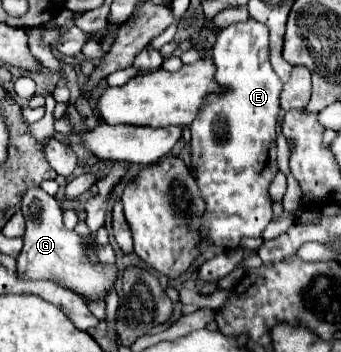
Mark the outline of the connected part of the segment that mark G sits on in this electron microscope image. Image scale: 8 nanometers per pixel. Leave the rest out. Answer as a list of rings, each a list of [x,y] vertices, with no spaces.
[[[30,188],[22,198],[20,210],[26,218],[26,234],[24,248],[16,258],[18,274],[28,280],[58,282],[58,286],[76,292],[84,300],[104,300],[108,290],[112,290],[116,284],[118,268],[100,262],[98,264],[90,262],[84,238],[64,226],[62,208],[58,206],[58,202],[52,196],[48,196],[42,188]]]

